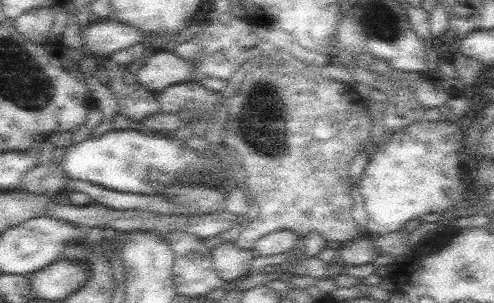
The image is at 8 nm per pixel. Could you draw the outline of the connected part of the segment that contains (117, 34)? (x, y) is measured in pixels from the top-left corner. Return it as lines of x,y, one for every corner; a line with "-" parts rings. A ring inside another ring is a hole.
96,18
82,30
83,50
104,59
136,45
142,40
142,30
111,18

